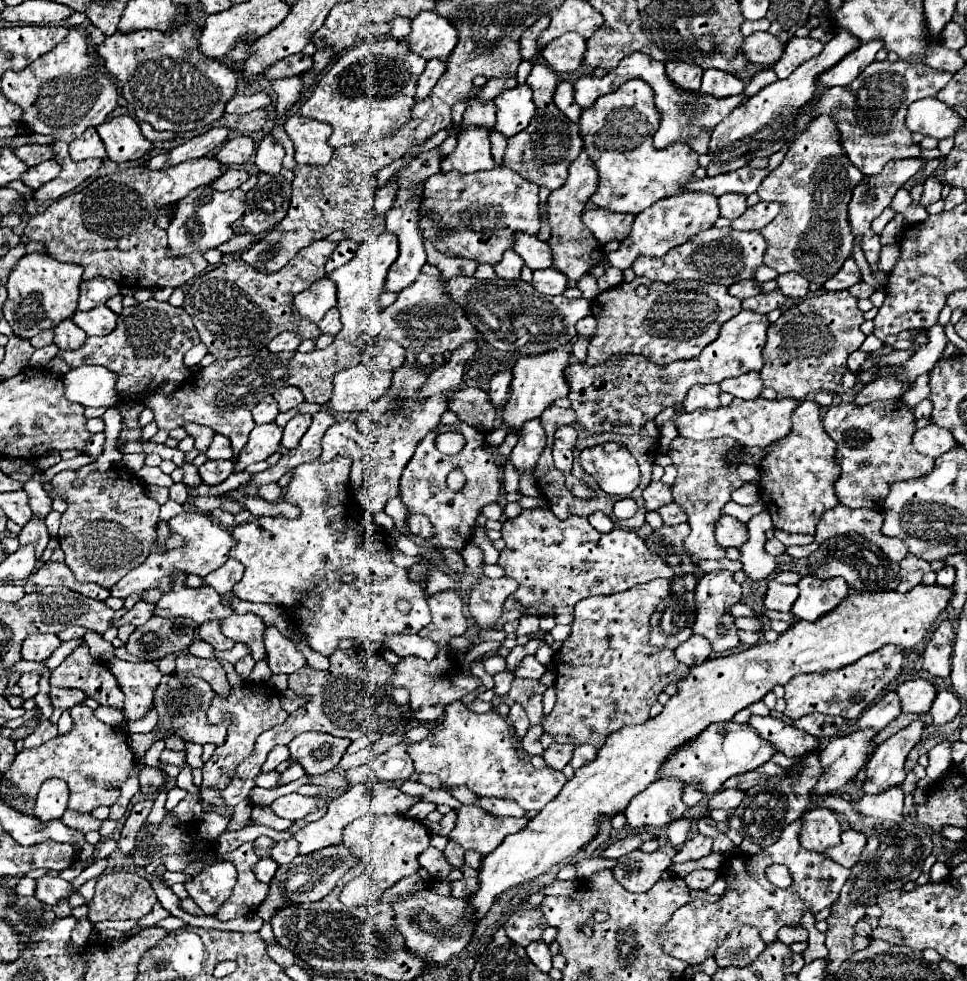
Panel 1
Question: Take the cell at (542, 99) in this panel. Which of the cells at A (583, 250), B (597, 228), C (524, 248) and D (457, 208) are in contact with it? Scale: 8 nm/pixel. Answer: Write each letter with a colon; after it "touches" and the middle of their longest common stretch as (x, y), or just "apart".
A: touches (568, 171)
B: apart
C: apart
D: touches (521, 176)

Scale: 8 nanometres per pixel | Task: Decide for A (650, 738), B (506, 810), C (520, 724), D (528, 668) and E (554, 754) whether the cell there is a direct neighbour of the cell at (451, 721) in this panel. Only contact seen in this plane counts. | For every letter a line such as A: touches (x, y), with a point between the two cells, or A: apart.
A: touches (551, 800)
B: touches (507, 798)
C: touches (511, 731)
D: apart
E: touches (554, 768)

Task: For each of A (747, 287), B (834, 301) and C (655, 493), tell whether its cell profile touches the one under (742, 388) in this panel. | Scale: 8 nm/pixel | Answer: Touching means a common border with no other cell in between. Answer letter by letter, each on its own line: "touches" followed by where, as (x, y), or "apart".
A: apart
B: touches (761, 379)
C: apart

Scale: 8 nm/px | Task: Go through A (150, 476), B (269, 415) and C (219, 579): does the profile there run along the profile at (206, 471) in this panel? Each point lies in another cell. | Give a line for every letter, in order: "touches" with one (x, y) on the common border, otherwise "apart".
A: apart
B: apart
C: apart

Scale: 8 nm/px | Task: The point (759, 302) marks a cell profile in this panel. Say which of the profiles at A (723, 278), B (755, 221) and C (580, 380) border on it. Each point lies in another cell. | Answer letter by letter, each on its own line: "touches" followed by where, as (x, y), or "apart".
A: apart
B: apart
C: touches (754, 311)

